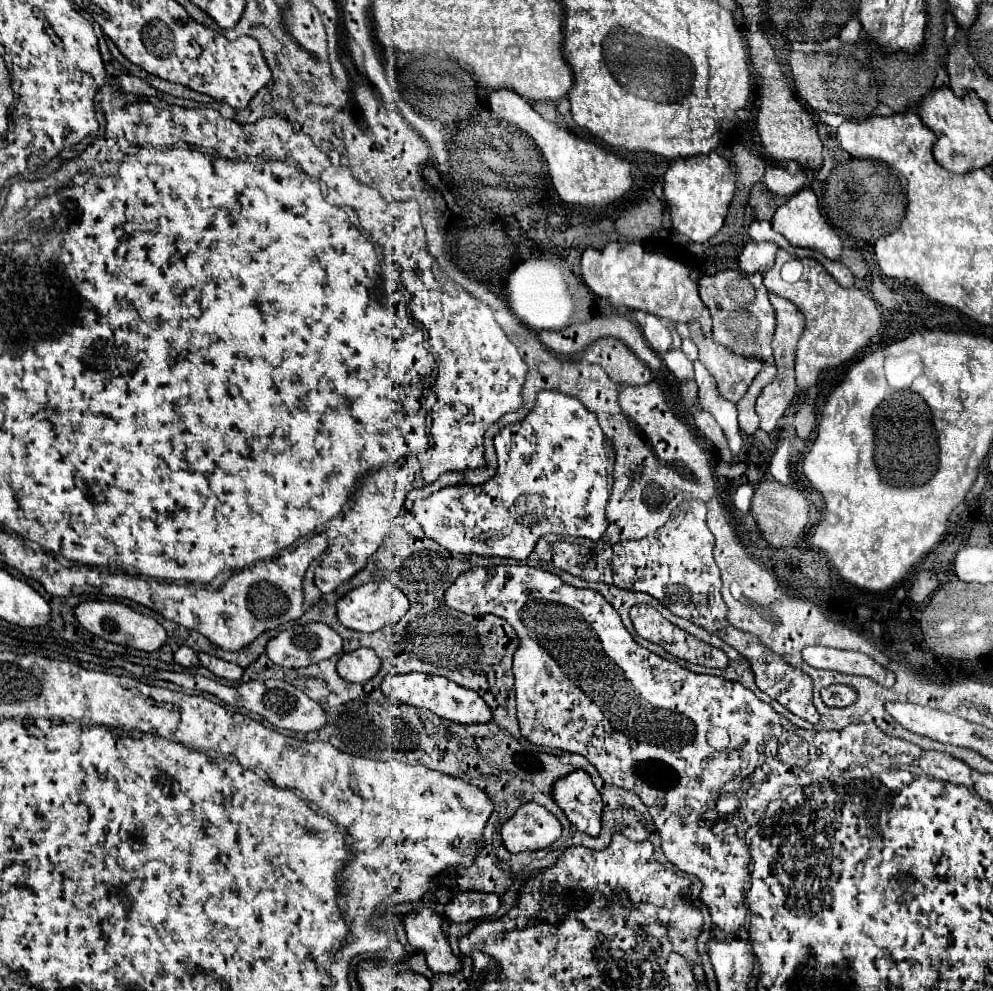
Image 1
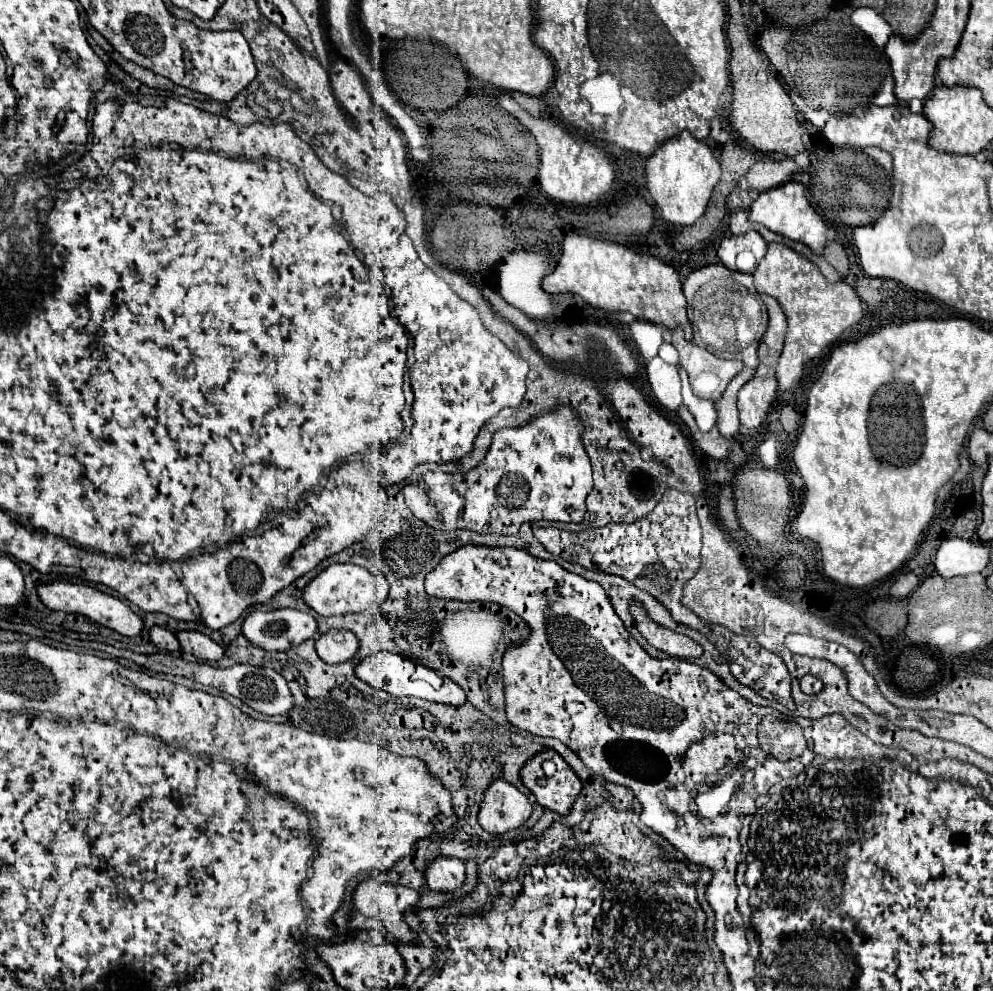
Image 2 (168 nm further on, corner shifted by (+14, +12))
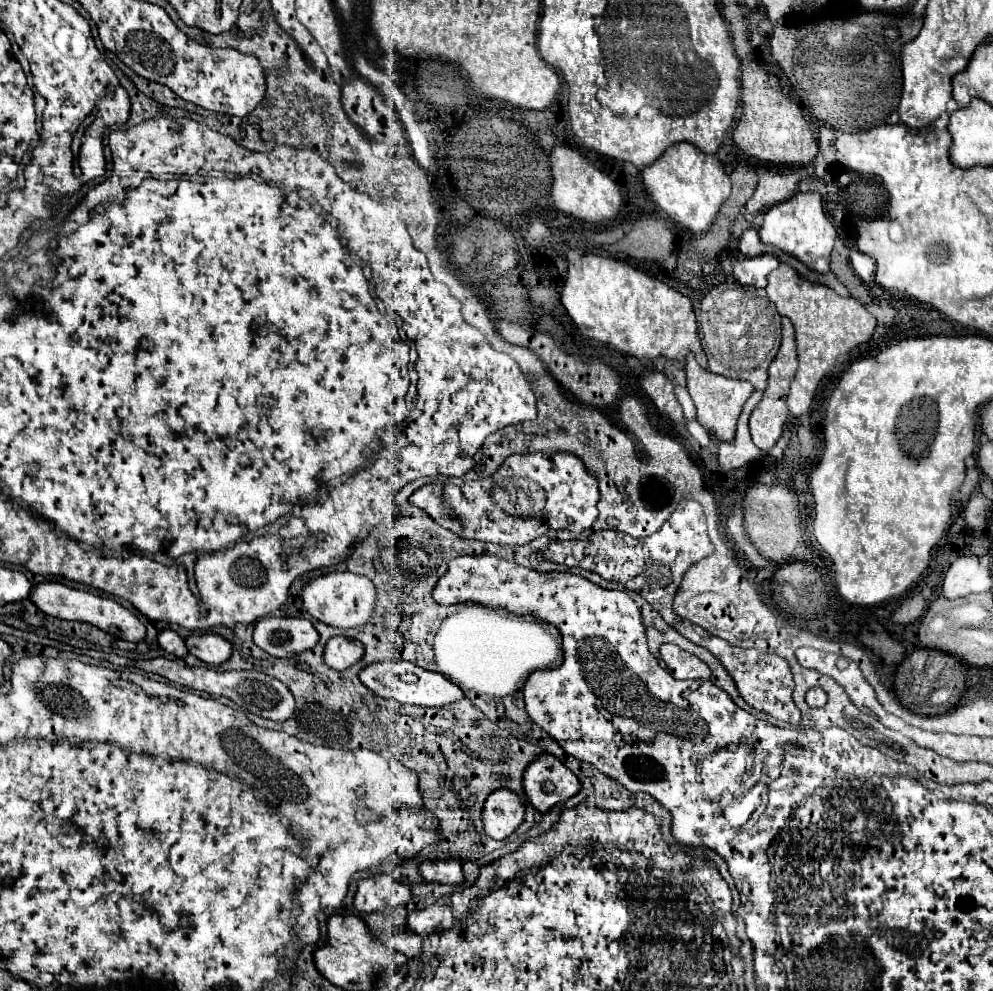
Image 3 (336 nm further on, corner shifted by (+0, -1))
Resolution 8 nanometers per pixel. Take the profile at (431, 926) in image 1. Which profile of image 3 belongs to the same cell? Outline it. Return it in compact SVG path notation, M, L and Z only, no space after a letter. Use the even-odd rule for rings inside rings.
M388 874L366 878L358 882L354 908L358 912L384 912L398 906L406 906L412 900L410 886L396 882Z

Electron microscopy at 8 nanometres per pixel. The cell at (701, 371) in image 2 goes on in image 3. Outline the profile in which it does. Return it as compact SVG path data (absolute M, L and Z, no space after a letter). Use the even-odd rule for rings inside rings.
M690 352L686 356L686 378L688 378L688 392L696 404L698 410L698 422L708 428L714 430L718 434L720 440L732 440L734 432L736 432L736 420L740 416L742 404L746 402L746 398L752 394L754 386L748 380L732 380L726 376L718 376L706 368L702 368L694 354Z

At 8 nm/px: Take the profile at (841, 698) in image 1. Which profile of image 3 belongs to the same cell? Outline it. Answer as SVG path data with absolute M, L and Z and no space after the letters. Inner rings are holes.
M812 688L812 690L808 690L808 694L806 694L806 702L808 702L810 708L820 708L820 706L824 706L824 704L828 702L828 698L826 698L824 690Z

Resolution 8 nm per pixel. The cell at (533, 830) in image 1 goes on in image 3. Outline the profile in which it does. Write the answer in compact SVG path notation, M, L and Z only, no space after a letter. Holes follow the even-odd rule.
M508 788L492 792L484 802L484 830L494 840L506 840L524 822L526 808L518 794Z

